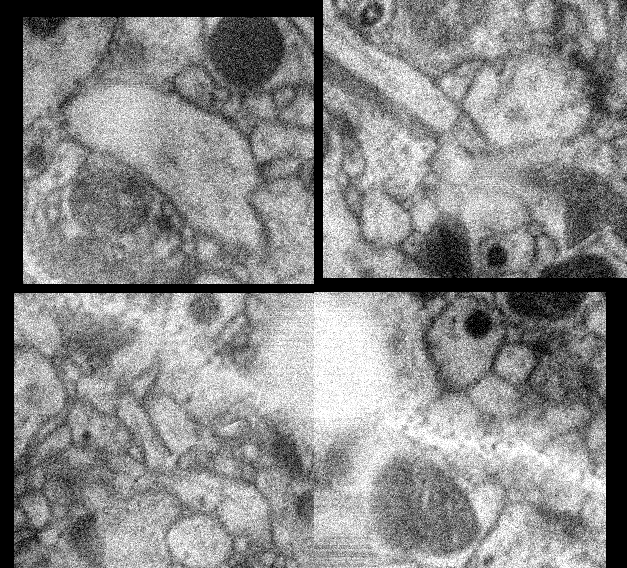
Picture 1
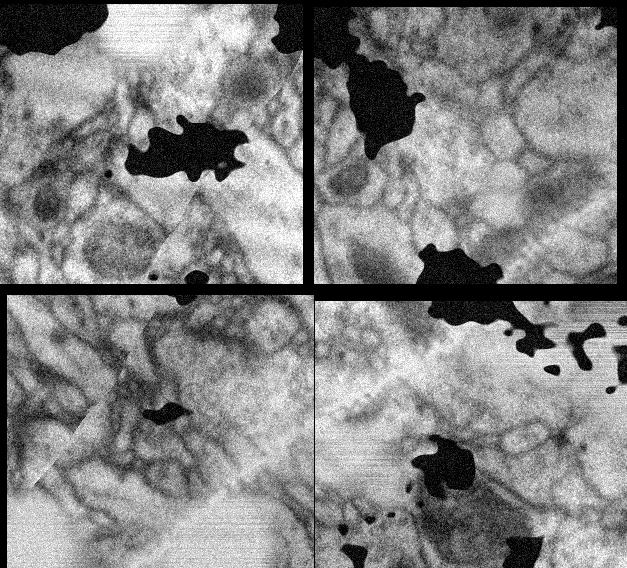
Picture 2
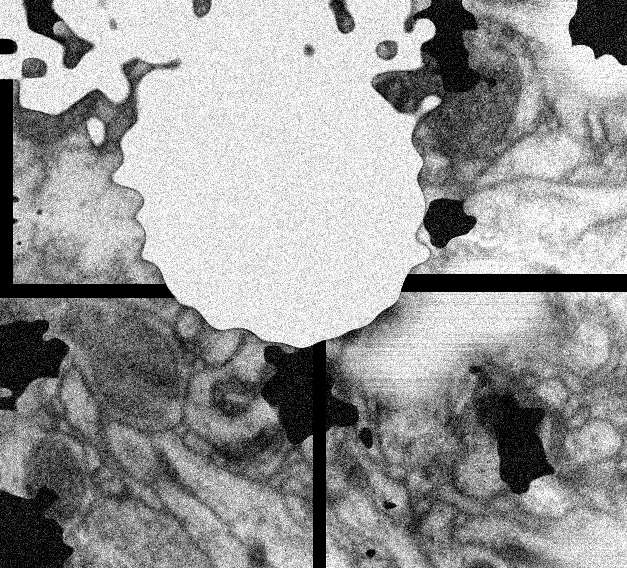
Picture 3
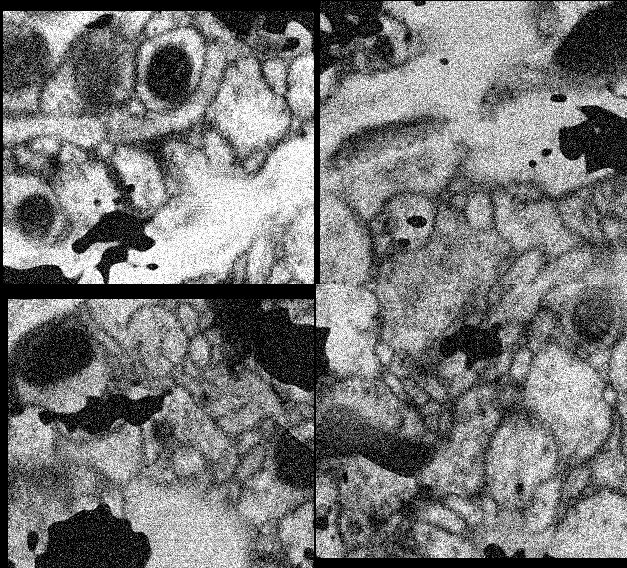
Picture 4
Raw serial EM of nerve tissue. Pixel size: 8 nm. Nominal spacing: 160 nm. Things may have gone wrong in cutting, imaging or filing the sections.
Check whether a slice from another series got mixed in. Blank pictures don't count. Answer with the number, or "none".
none

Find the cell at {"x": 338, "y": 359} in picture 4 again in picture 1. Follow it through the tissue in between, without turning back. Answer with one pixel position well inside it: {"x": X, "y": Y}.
{"x": 203, "y": 300}

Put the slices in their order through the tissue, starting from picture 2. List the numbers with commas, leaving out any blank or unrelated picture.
2, 1, 3, 4

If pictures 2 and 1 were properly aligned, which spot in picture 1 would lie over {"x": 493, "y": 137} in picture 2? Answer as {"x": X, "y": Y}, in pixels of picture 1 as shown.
{"x": 446, "y": 123}

